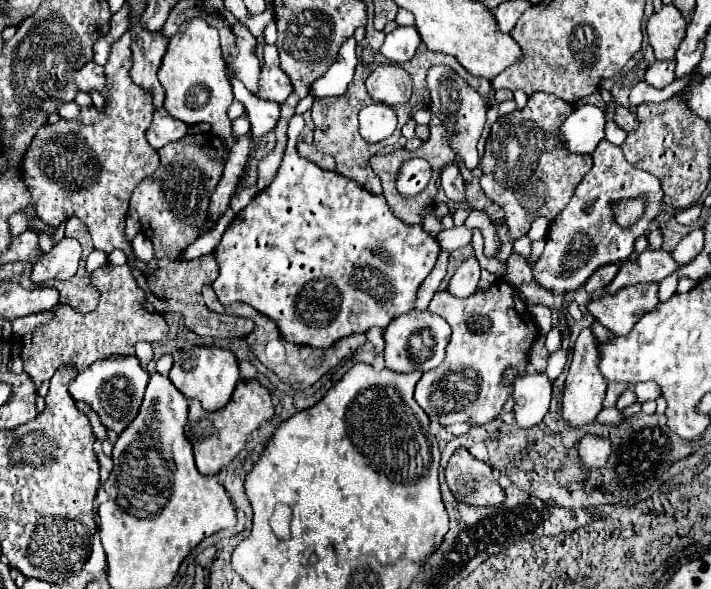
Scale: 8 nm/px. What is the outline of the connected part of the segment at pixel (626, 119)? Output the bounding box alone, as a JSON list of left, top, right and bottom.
[615,105,637,131]

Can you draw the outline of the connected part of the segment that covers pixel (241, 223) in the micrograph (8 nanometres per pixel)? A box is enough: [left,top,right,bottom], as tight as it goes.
[211,115,441,349]

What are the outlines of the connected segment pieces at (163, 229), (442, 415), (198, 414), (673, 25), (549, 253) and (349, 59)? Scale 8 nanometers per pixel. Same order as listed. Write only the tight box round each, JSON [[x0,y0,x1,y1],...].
[[131,133,225,261],[415,281,537,427],[185,379,275,475],[647,5,687,61],[533,141,663,293],[309,37,357,97]]

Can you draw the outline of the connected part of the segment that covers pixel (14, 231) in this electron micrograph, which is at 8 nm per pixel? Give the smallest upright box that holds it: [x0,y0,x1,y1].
[9,211,27,235]

